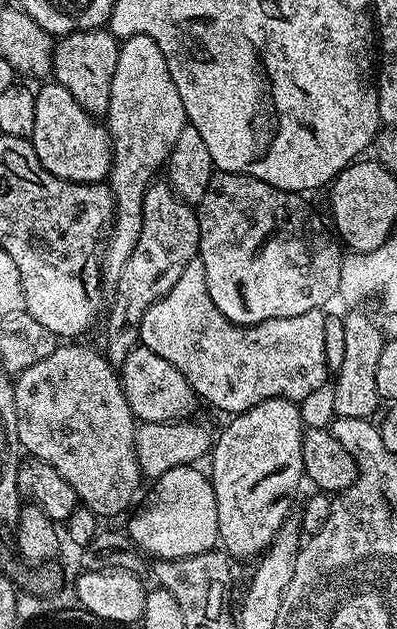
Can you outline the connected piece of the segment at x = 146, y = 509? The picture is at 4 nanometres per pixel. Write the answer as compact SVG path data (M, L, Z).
M179 466L168 470L153 484L139 511L127 526L127 534L134 546L144 554L151 553L155 559L182 559L197 556L199 553L212 551L220 542L218 537L218 505L212 480L197 470L196 466Z

